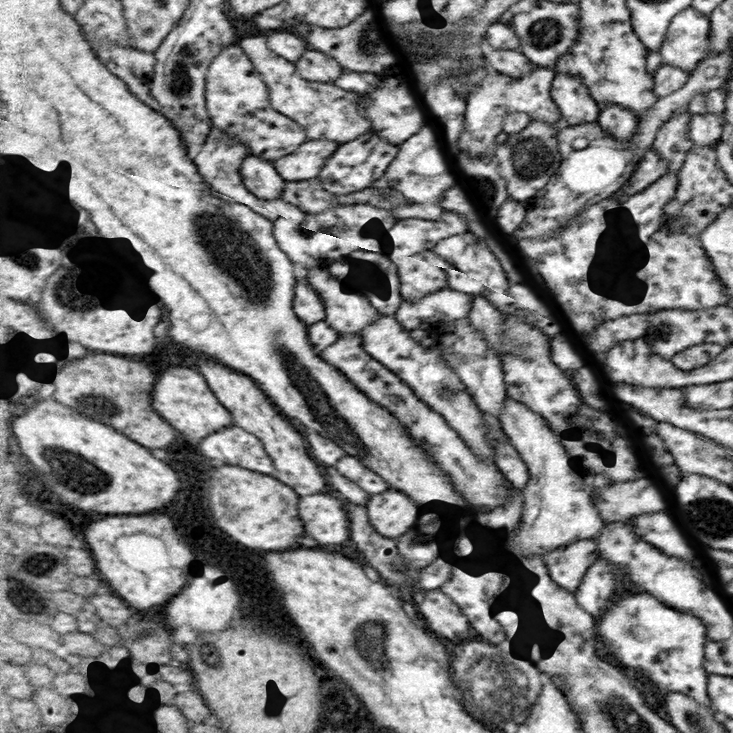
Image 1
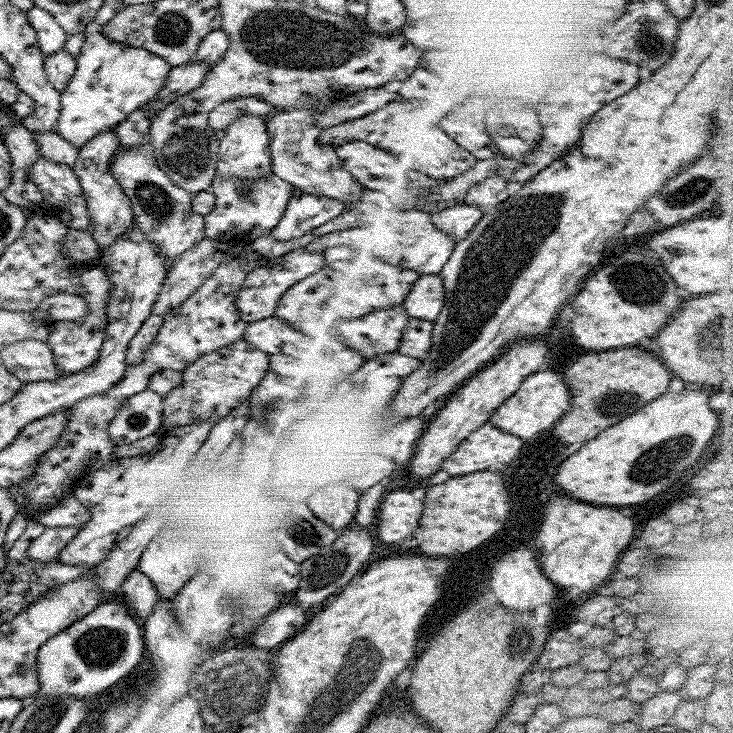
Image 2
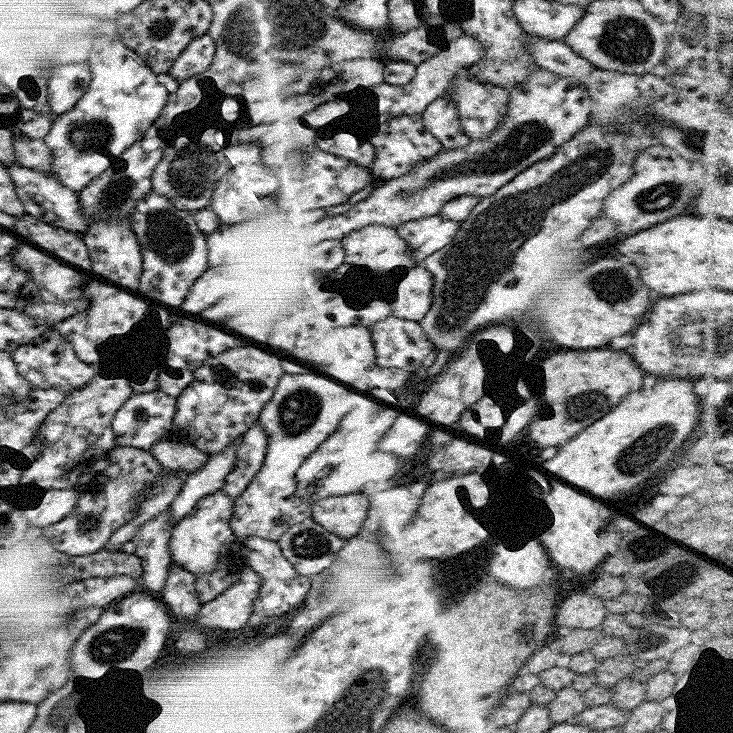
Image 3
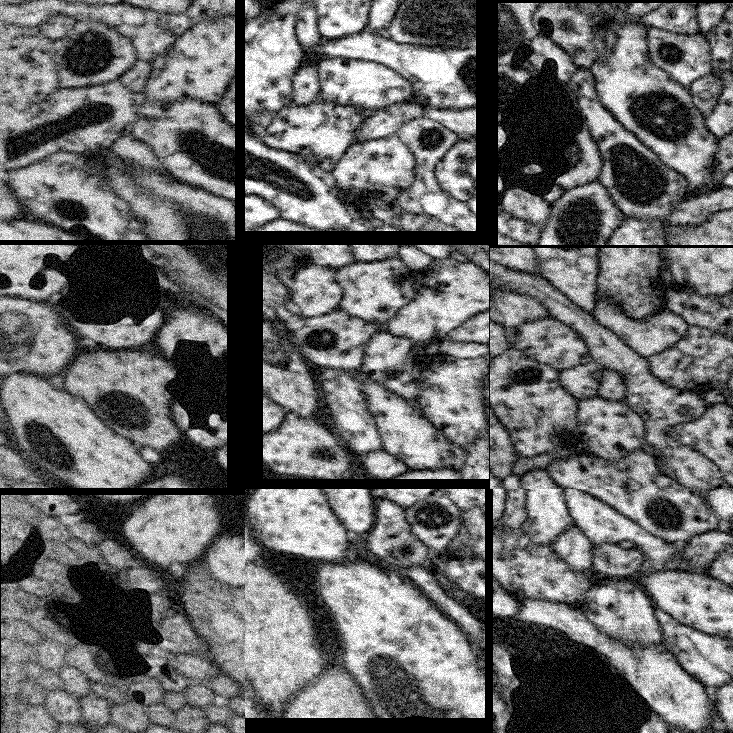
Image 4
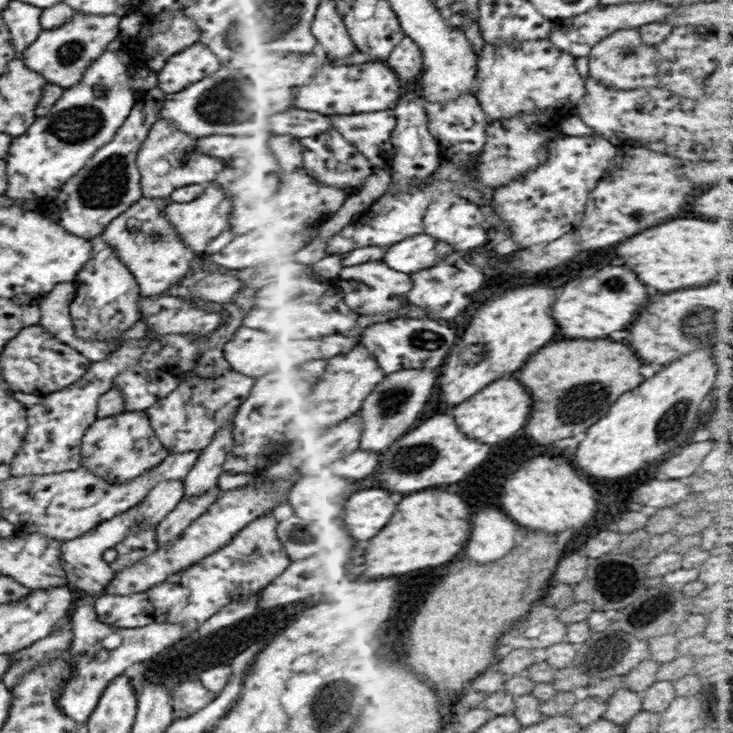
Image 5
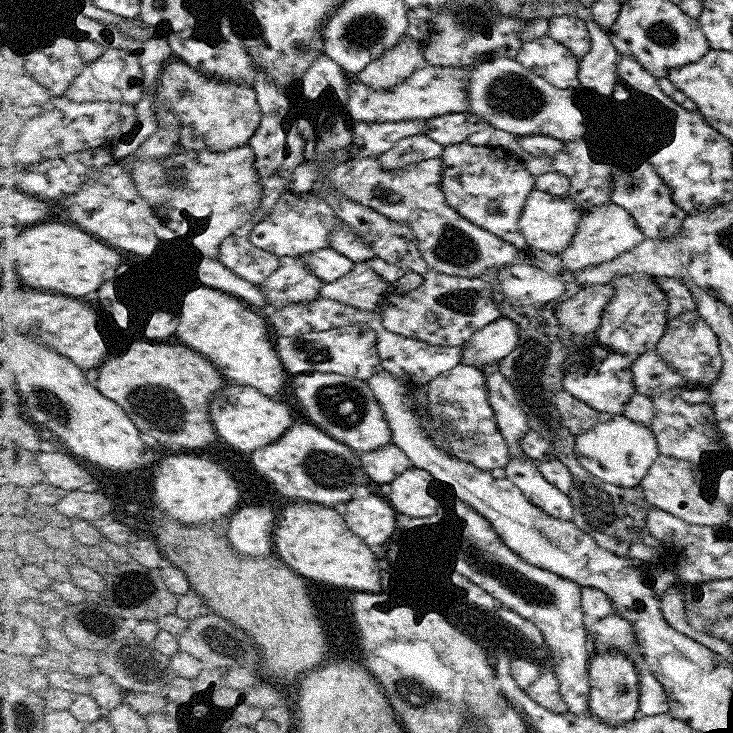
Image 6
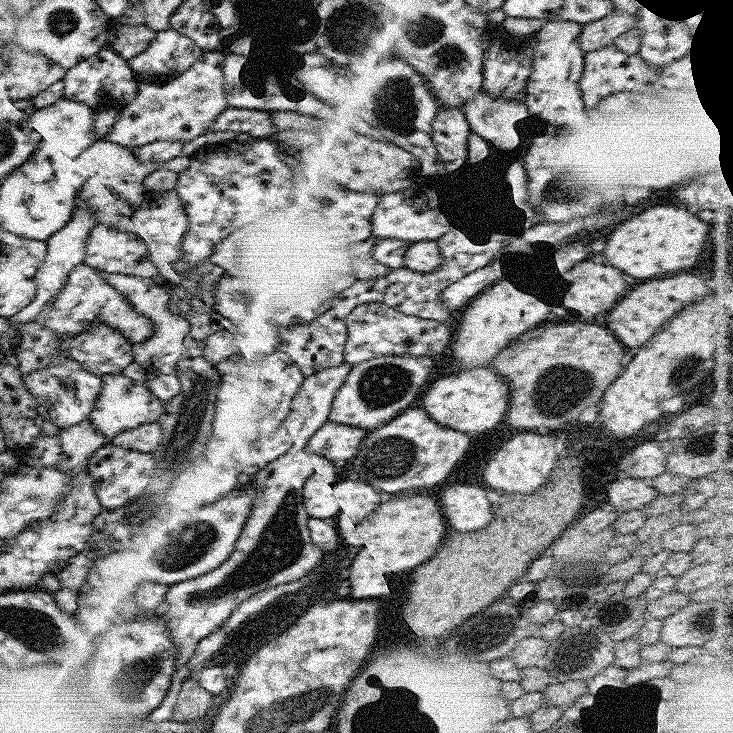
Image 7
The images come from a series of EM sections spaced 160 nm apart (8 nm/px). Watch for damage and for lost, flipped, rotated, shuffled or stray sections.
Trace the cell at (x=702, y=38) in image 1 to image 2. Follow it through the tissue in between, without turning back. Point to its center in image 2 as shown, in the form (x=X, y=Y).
(x=51, y=37)

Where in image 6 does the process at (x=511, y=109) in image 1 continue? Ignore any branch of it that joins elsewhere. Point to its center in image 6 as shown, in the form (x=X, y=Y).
(x=548, y=222)

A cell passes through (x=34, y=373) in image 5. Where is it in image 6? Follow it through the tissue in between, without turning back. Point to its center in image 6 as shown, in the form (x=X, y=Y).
(x=689, y=345)

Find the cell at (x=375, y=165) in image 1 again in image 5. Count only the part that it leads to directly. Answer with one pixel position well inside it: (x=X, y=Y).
(x=300, y=125)

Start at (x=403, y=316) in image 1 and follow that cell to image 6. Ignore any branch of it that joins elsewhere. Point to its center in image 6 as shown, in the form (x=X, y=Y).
(x=491, y=343)

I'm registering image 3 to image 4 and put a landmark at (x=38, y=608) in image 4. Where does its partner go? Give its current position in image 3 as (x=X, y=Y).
(x=690, y=574)

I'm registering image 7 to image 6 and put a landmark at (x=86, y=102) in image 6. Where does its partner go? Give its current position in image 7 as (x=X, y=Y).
(x=642, y=87)

